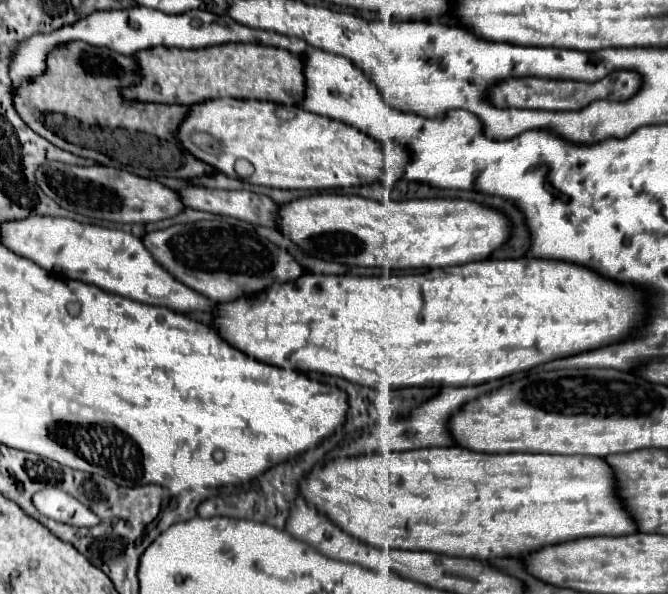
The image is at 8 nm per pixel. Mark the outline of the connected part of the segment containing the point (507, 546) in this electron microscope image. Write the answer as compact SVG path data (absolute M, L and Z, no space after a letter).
M428 447L428 449L412 449L412 451L384 451L384 453L372 453L372 455L358 455L358 457L340 457L332 459L324 467L312 469L300 483L298 493L304 497L304 501L312 507L316 507L318 513L326 515L336 527L340 527L350 537L372 545L372 547L384 547L384 549L408 549L408 551L432 551L440 555L450 557L472 557L472 559L492 559L492 557L522 557L532 551L538 551L546 545L556 545L580 537L594 537L594 535L630 535L636 533L636 525L632 525L632 519L624 513L624 507L620 505L620 499L616 497L614 489L614 473L610 465L606 465L604 459L588 457L588 455L534 455L534 453L498 453L498 455L486 455L486 453L474 453L464 447Z

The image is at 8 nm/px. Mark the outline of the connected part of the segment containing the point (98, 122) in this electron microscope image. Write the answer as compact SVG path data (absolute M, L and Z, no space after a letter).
M68 41L54 47L48 53L46 71L42 75L34 77L26 87L18 87L12 91L14 109L32 131L36 131L40 137L44 137L52 145L64 151L70 151L78 157L94 159L106 167L124 169L140 177L164 175L164 177L176 177L176 179L192 179L206 173L214 173L210 165L196 161L196 157L184 151L174 137L176 125L180 125L180 121L188 113L188 107L128 101L120 95L122 85L134 85L138 81L136 69L138 67L132 57L120 55L106 47L94 47L84 41Z

